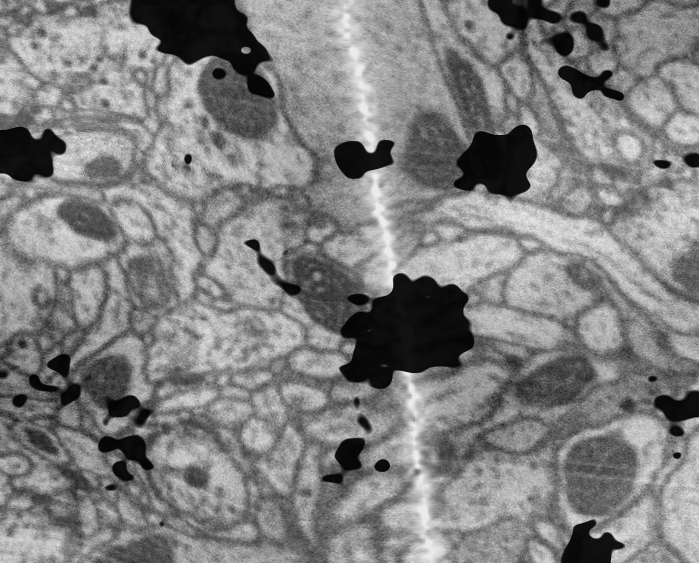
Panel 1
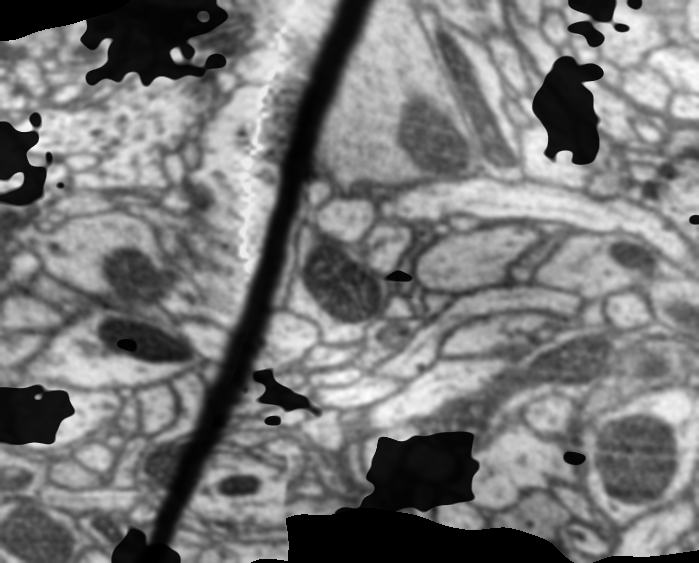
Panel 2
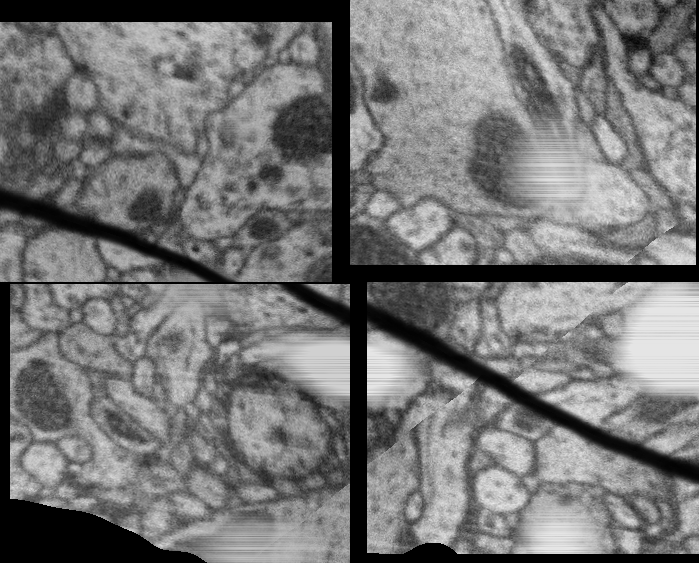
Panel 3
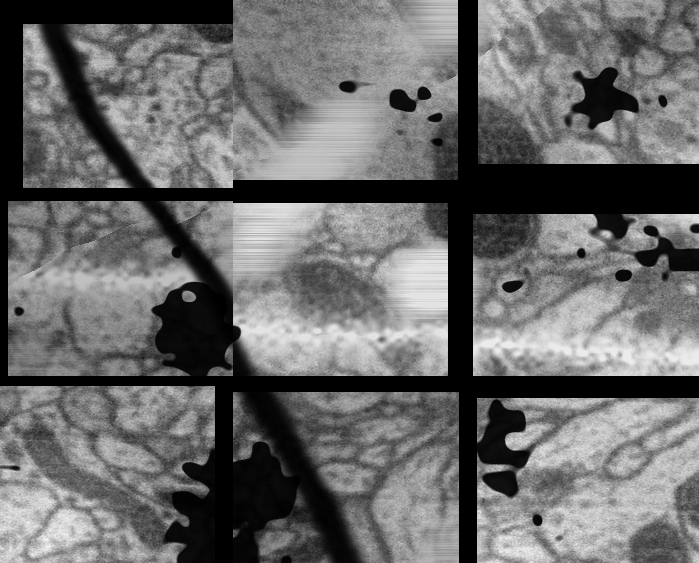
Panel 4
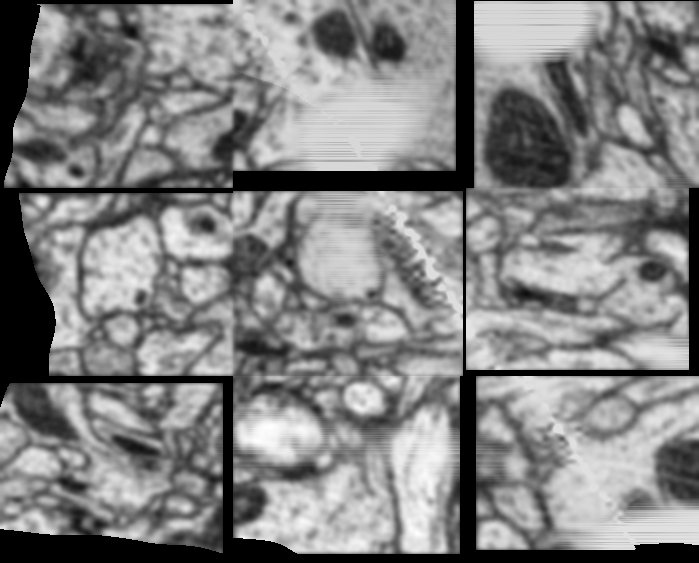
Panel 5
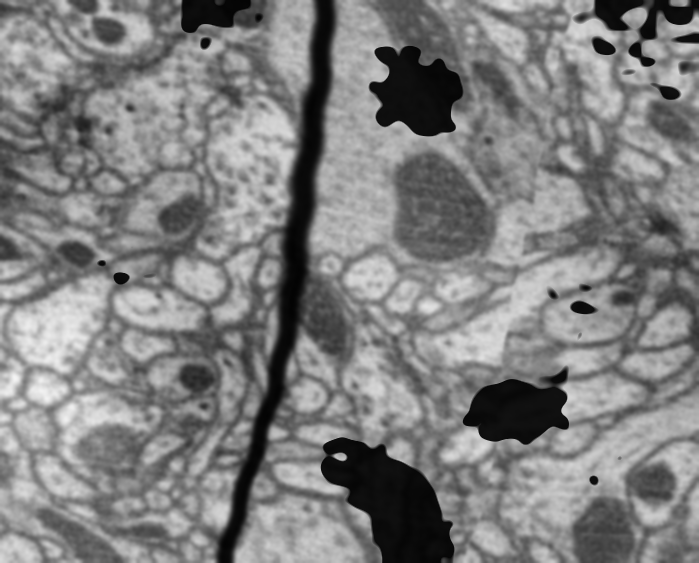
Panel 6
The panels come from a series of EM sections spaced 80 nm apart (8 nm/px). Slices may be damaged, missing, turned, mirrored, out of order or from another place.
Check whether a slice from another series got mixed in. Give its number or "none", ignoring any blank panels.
none

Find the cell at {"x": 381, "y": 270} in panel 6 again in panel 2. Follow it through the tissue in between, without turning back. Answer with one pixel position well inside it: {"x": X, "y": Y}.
{"x": 347, "y": 221}

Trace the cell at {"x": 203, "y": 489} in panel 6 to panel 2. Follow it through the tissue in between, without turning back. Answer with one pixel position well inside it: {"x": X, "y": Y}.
{"x": 234, "y": 487}

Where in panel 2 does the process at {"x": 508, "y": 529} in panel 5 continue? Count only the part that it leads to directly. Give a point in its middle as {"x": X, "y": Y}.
{"x": 456, "y": 517}

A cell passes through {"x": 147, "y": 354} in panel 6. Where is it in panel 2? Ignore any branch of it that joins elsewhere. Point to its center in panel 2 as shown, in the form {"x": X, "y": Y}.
{"x": 159, "y": 402}

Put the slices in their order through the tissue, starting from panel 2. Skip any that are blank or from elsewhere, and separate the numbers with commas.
2, 1, 3, 5, 4, 6

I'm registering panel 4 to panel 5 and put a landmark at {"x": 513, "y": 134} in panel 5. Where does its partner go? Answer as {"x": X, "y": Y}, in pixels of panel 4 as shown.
{"x": 482, "y": 154}

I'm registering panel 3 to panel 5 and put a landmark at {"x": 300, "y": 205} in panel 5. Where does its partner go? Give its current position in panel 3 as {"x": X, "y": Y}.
{"x": 231, "y": 254}

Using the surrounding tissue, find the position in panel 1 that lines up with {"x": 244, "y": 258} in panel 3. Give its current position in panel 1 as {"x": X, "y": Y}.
{"x": 217, "y": 233}

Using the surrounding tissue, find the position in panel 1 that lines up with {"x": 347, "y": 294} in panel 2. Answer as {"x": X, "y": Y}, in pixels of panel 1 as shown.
{"x": 331, "y": 307}

